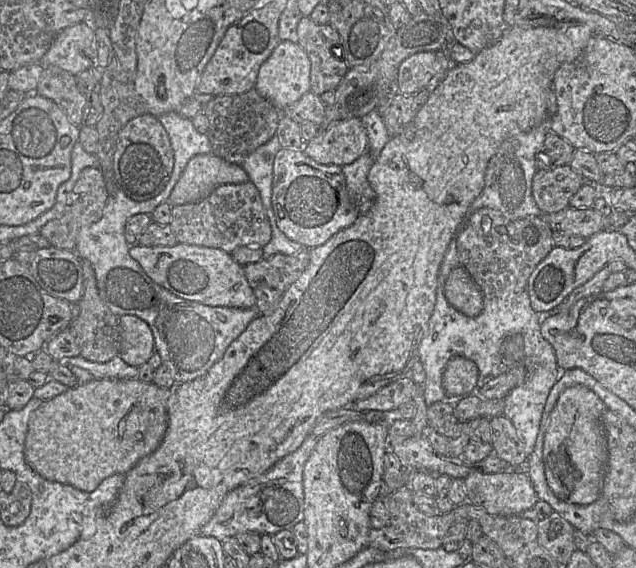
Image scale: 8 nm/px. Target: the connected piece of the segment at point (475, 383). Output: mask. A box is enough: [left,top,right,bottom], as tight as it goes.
[442,356,481,401]

